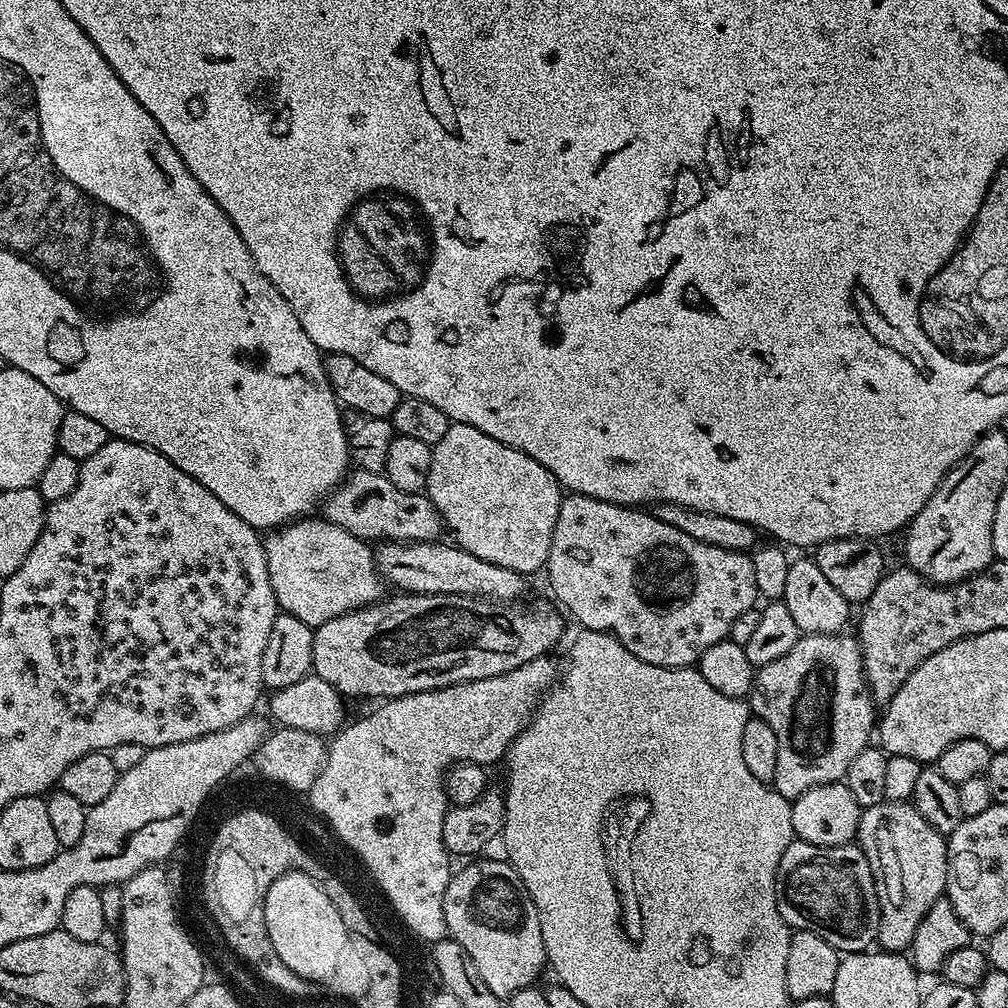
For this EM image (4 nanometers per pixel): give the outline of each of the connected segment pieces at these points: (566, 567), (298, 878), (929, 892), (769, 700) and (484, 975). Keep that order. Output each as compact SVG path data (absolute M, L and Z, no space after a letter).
M575 494L565 495L558 510L558 522L554 526L554 538L550 542L547 572L548 584L552 587L553 594L560 599L559 607L569 617L572 615L581 624L579 626L581 629L590 632L608 632L618 642L622 642L622 646L626 646L630 654L642 658L642 662L659 668L686 668L695 665L706 649L714 646L719 640L729 639L734 622L738 622L742 614L753 611L755 604L752 603L758 600L751 555L734 550L722 550L718 546L706 546L706 542L694 542L694 538L682 534L682 530L674 530L674 526L666 526L666 522L658 522L658 518L651 511Z
M291 871L272 883L264 899L264 917L278 958L282 958L294 974L309 982L328 982L337 975L350 933L334 902L305 872Z
M885 800L878 806L863 809L860 814L860 825L856 831L856 840L862 854L866 854L866 862L870 862L872 877L876 879L876 902L880 913L880 935L878 944L885 952L903 953L909 947L926 914L936 901L945 895L946 870L948 869L948 842L945 836L918 810L911 802Z
M801 635L801 640L789 652L770 661L761 672L759 669L752 681L751 715L766 722L778 737L778 766L774 766L774 778L770 783L787 800L797 800L806 794L806 790L814 790L814 786L843 781L850 770L850 762L854 762L854 757L862 749L869 747L871 736L873 739L878 724L878 708L864 678L859 639L848 635Z
M476 858L465 868L457 867L452 873L450 882L446 886L444 899L444 913L448 936L457 940L466 950L472 963L472 969L479 974L482 982L494 990L494 994L501 998L513 996L518 990L531 988L537 983L540 971L546 968L548 955L542 942L542 926L538 922L538 910L522 882L516 869L507 859L484 860Z

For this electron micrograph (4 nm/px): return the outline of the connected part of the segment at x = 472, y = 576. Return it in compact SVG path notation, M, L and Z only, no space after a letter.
M384 542L375 549L376 571L393 589L404 594L427 594L429 596L475 596L493 602L516 602L524 592L525 577L514 570L506 570L500 566L494 566L490 562L482 562L482 558L474 558L466 550L456 547L455 543L429 542L418 544L415 542Z

